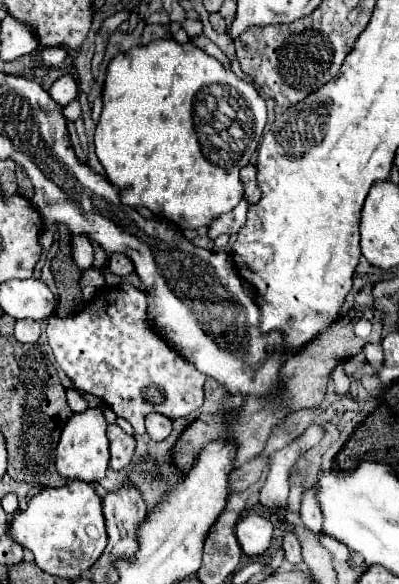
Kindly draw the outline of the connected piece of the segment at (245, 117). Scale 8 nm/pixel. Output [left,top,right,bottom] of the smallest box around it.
[95,39,267,229]

